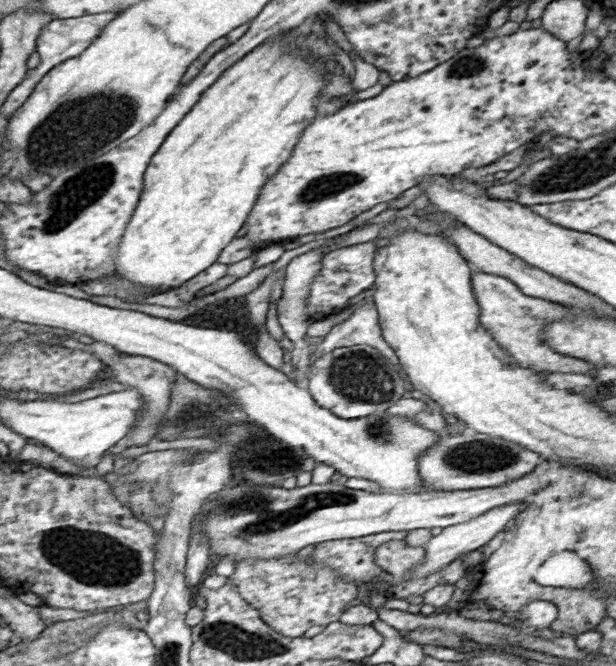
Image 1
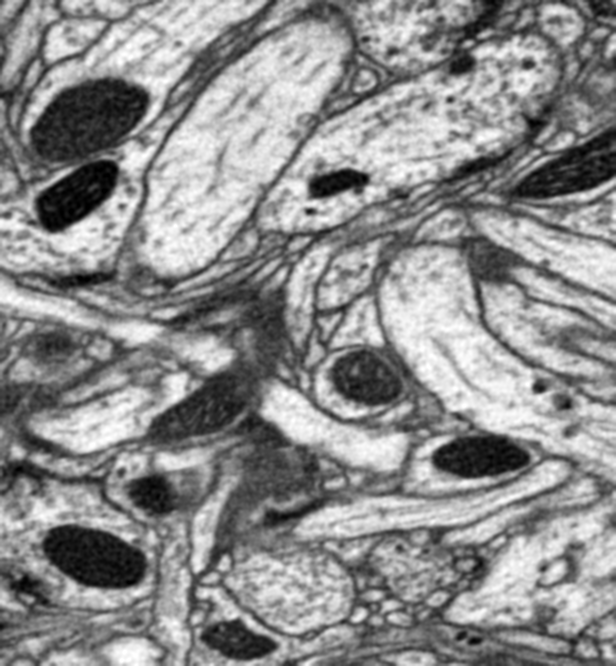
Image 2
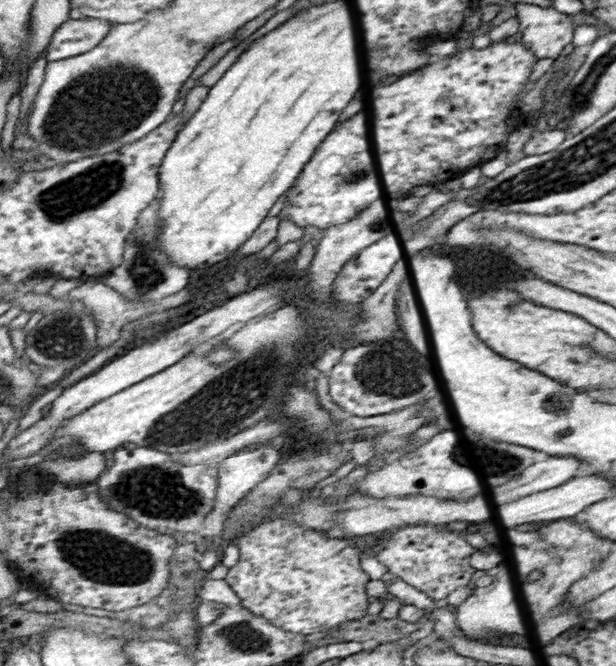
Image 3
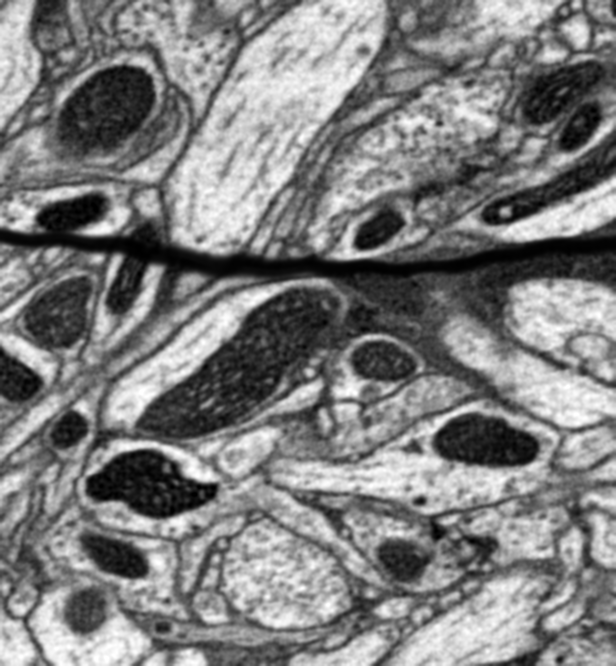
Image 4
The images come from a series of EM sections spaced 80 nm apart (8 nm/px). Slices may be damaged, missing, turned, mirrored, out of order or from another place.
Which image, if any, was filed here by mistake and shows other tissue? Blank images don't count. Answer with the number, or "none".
none

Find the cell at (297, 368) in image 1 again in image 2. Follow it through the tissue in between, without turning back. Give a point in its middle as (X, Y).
(299, 295)

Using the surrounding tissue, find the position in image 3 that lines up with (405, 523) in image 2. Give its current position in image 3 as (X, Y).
(423, 519)

